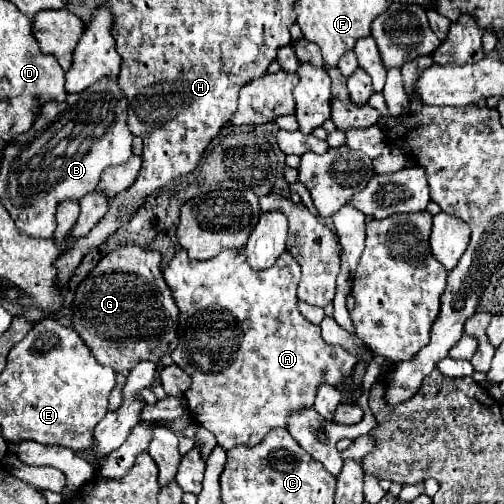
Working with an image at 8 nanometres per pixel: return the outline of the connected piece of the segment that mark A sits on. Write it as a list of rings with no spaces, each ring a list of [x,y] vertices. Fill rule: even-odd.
[[[245,248],[223,250],[207,262],[193,262],[181,250],[163,268],[163,276],[179,306],[179,338],[171,358],[191,376],[191,386],[185,390],[189,414],[199,426],[211,430],[225,450],[237,444],[259,444],[273,428],[287,428],[287,416],[313,406],[321,382],[327,380],[337,388],[357,364],[357,358],[343,346],[325,344],[321,328],[299,312],[297,284],[301,268],[287,250],[267,270],[251,268]]]

